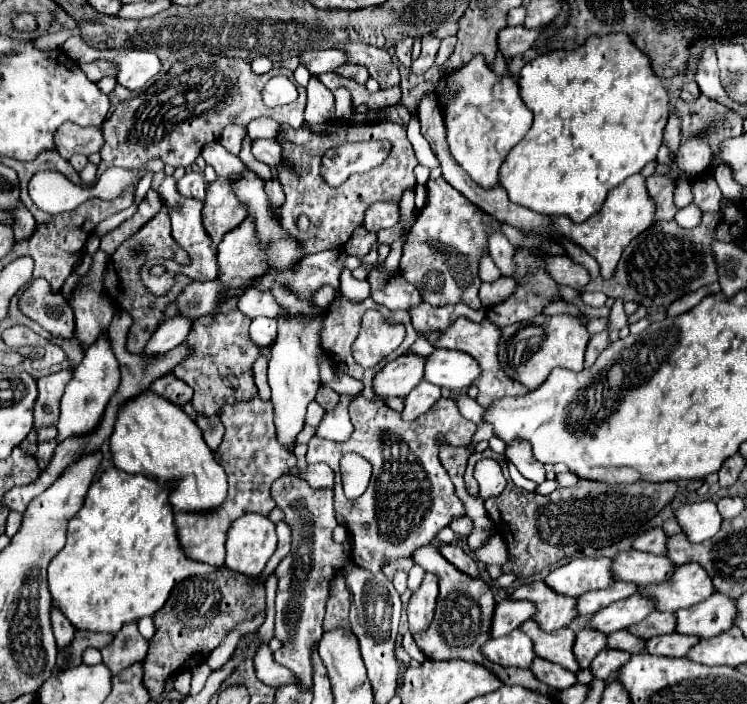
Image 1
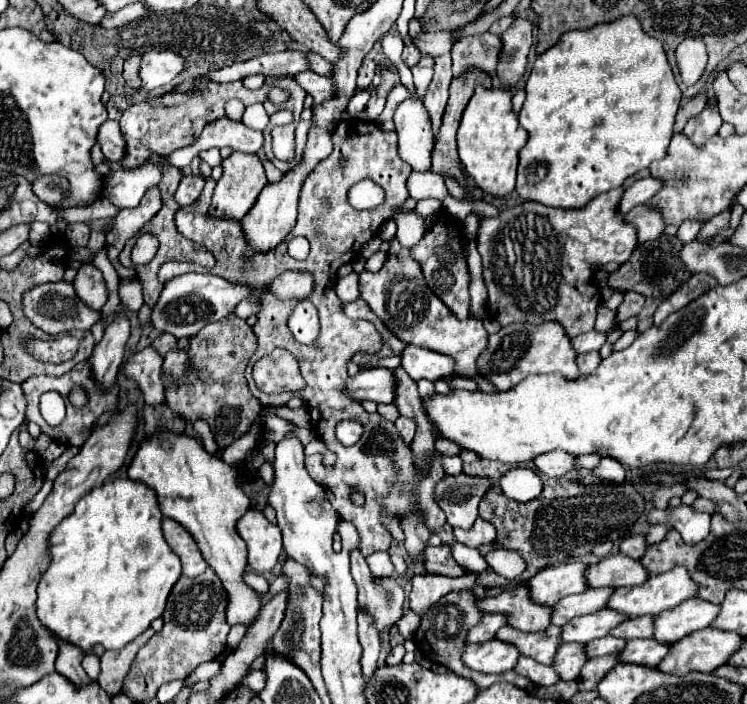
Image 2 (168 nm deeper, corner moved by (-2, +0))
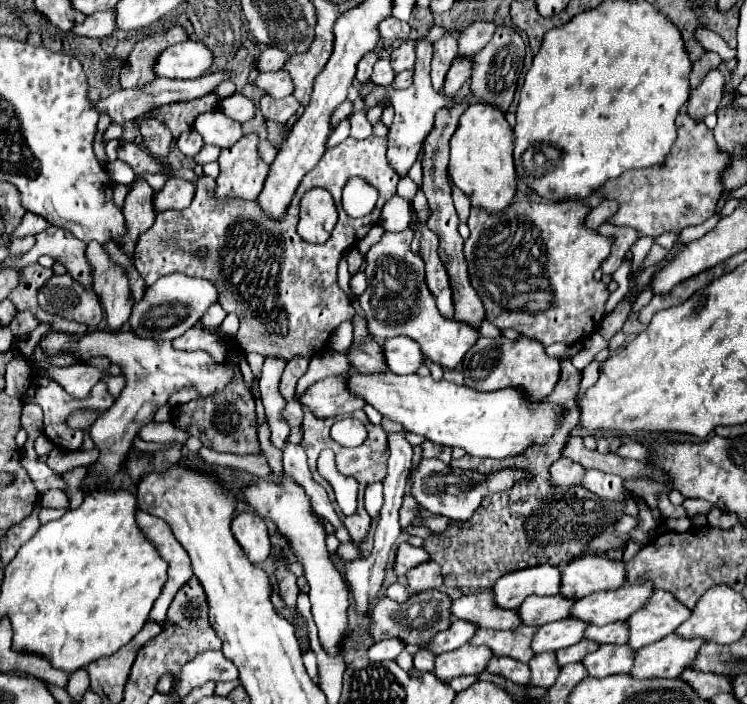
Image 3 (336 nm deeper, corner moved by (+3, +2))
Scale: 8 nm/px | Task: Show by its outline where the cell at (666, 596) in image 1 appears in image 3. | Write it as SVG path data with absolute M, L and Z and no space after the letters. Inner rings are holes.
M644 581L636 585L624 585L622 589L592 593L574 603L572 615L588 621L590 625L608 625L614 621L626 621L630 613L642 609L654 595L654 583Z

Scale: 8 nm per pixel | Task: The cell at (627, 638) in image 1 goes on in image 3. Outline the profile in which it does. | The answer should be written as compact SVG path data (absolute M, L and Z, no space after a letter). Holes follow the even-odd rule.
M582 639L580 643L576 643L576 645L572 645L572 647L566 647L566 649L556 651L556 657L558 657L558 663L564 667L566 663L576 663L576 661L582 661L588 653L596 651L598 647L600 647L600 643L590 641L590 639Z

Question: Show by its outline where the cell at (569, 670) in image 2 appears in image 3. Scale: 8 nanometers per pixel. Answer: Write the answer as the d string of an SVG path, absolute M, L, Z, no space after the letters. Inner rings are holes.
M538 653L532 657L532 661L528 663L530 671L532 671L532 685L538 687L552 687L560 675L560 665L556 661L556 653Z

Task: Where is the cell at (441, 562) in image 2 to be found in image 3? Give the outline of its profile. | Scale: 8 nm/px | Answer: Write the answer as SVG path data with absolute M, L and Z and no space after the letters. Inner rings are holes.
M402 543L396 553L396 575L406 575L410 569L422 565L422 561L430 561L430 555L422 547L414 547L410 543Z

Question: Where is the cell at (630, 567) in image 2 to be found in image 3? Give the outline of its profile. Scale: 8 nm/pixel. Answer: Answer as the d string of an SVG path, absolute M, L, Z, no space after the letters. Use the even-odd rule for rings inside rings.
M584 555L562 567L560 593L582 599L596 591L620 589L626 583L626 563L600 555Z

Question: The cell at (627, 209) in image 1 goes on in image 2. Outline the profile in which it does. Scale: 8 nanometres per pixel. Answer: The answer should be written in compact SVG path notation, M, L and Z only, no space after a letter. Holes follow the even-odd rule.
M611 189L583 209L553 209L535 201L523 201L503 209L497 217L483 217L477 229L477 249L483 259L483 281L487 287L489 315L501 323L545 323L557 321L569 337L591 331L597 317L597 307L602 303L600 288L592 287L597 267L611 261L627 261L637 245L637 231L623 223L617 207L623 189Z

